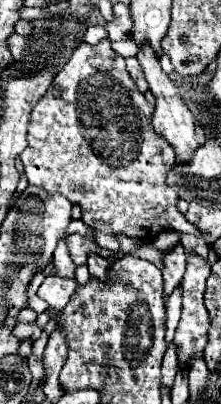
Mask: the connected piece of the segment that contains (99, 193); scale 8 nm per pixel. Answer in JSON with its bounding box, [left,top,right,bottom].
[20,40,202,252]

